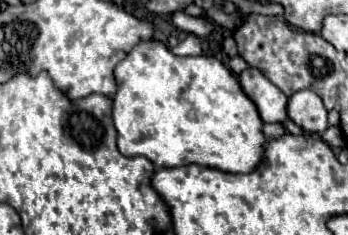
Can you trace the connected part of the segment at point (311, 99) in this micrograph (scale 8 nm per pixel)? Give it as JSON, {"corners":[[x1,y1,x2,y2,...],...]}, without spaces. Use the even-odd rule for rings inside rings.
{"corners":[[302,89,288,101,288,117,306,133,324,133,328,127,326,115,322,99,312,89]]}

